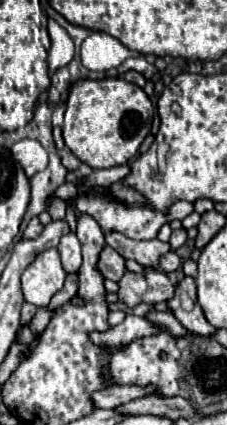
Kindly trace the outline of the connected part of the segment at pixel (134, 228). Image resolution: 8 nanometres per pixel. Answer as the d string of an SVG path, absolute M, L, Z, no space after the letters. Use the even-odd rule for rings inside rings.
M105 196L105 202L75 202L75 212L77 214L91 214L103 232L109 232L109 230L117 230L129 238L135 238L135 240L151 240L157 236L159 228L165 224L165 222L171 222L171 220L183 220L187 214L193 212L193 204L187 202L187 200L179 200L175 202L169 210L157 214L157 210L149 210L145 206L123 206L121 202L117 202L115 198L111 196Z

